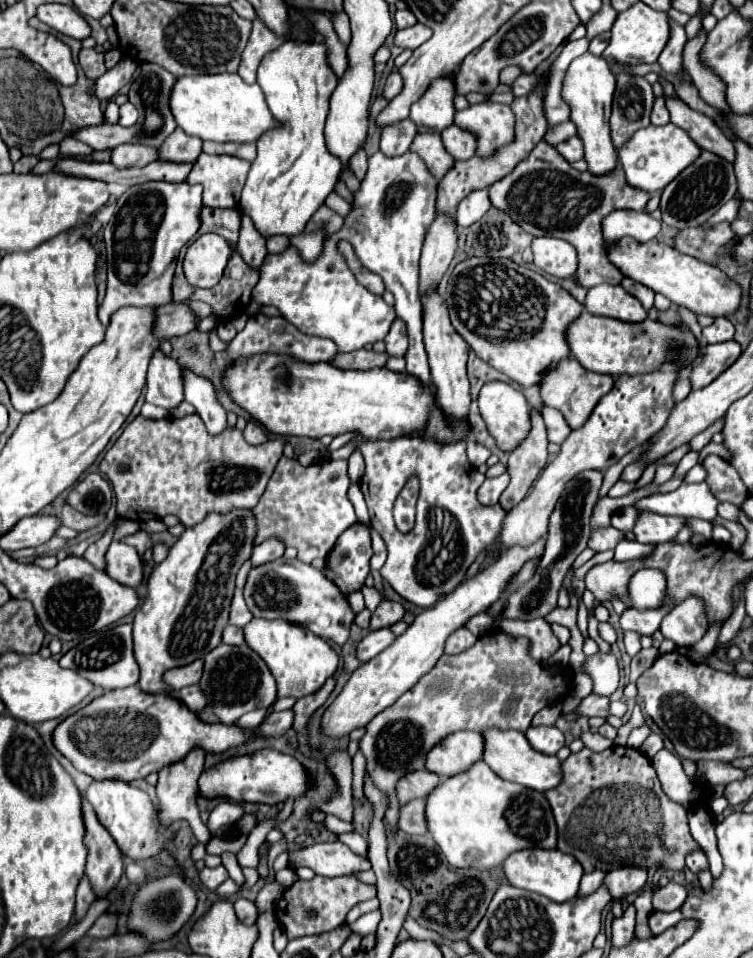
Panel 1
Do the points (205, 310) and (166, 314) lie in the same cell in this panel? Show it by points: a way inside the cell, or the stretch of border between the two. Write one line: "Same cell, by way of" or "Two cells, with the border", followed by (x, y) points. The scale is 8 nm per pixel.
Two cells, with the border (183, 302), (186, 303), (186, 305), (189, 305), (189, 307), (191, 307), (193, 311), (195, 311), (196, 315), (199, 317), (200, 320)

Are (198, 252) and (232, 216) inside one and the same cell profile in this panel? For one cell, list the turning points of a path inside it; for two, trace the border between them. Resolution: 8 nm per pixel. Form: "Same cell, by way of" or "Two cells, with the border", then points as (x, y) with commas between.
Two cells, with the border (194, 239), (197, 239), (206, 232), (213, 232), (216, 233), (217, 237), (225, 238), (230, 244), (232, 244), (232, 246), (235, 247)

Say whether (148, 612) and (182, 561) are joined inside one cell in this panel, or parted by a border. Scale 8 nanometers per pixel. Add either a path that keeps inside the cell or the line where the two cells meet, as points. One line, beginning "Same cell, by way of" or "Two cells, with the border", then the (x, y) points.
Same cell, by way of (153, 612), (162, 583)

